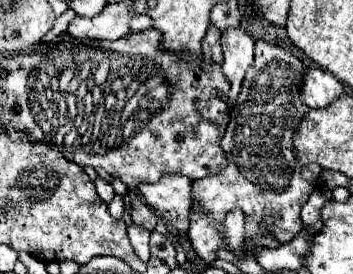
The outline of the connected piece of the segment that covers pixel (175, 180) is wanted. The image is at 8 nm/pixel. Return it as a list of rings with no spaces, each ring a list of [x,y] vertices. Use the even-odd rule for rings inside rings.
[[[162,175],[158,183],[140,183],[140,195],[144,201],[172,227],[188,231],[192,183],[184,175]]]

